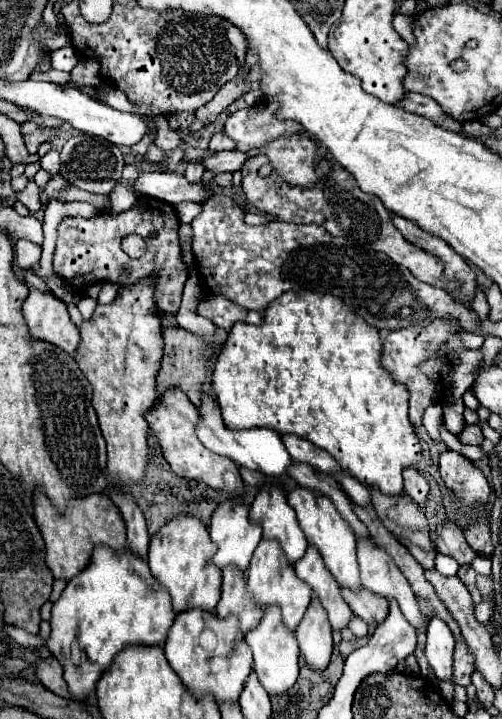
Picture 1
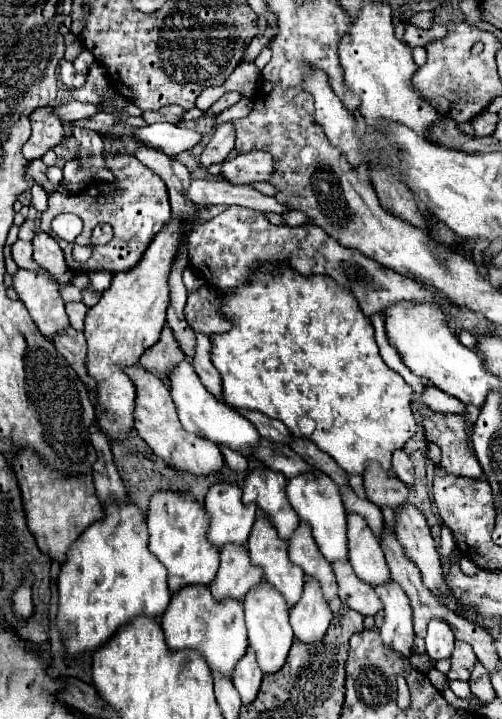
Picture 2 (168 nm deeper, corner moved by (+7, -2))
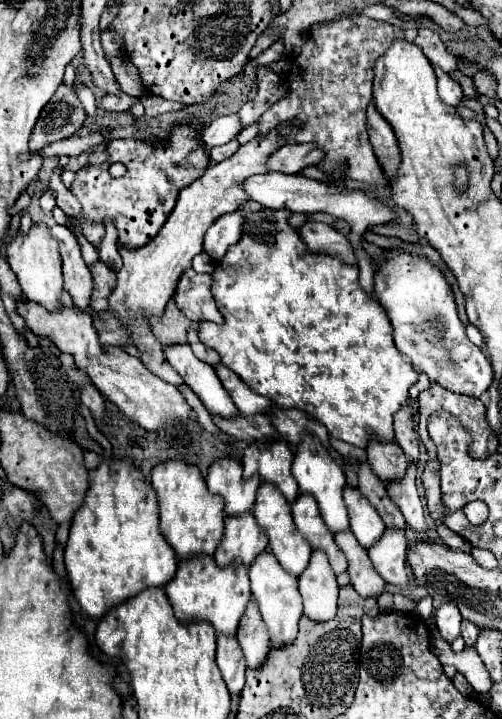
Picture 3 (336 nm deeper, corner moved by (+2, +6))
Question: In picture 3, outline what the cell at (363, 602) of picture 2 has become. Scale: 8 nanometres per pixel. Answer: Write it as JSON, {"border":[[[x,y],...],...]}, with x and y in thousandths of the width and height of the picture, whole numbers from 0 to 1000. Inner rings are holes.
{"border":[[[691,734],[691,740],[671,740],[667,754],[675,757],[675,762],[687,768],[687,773],[695,779],[691,796],[699,801],[703,818],[723,832],[763,826],[767,823],[767,807],[747,796],[747,790],[739,790],[739,779],[731,773],[731,765],[711,754],[703,740],[695,734]]]}

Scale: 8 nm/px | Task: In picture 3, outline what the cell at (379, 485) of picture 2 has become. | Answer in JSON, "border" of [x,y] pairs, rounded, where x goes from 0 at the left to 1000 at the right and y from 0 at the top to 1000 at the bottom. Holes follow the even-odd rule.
{"border":[[[739,612],[739,618],[731,618],[731,640],[743,651],[743,656],[763,668],[787,668],[795,662],[803,662],[803,656],[811,654],[811,634],[807,629],[791,620],[787,612],[771,615],[771,618],[755,618],[755,612]]]}

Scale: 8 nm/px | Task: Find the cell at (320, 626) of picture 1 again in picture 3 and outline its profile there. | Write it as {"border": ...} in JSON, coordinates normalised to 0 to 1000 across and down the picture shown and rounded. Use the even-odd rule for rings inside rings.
{"border":[[[624,768],[616,787],[596,804],[596,821],[604,829],[608,854],[620,862],[651,865],[671,851],[671,821],[675,812],[659,796],[647,768]]]}

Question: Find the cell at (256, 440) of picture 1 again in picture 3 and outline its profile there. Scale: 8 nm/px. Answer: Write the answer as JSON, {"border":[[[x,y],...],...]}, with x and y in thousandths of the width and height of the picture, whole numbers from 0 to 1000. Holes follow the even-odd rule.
{"border":[[[341,478],[325,484],[333,503],[365,523],[369,534],[396,551],[404,565],[432,579],[460,581],[476,576],[456,545],[444,540],[424,509],[400,503],[376,478]]]}

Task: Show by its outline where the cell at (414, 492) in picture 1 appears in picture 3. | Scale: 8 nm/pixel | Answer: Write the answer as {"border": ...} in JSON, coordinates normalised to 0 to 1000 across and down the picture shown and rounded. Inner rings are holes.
{"border":[[[815,554],[811,565],[803,565],[787,576],[787,612],[803,623],[803,629],[811,631],[815,640],[835,637],[835,609],[831,609],[827,590],[823,590],[827,570],[831,570],[831,556]]]}

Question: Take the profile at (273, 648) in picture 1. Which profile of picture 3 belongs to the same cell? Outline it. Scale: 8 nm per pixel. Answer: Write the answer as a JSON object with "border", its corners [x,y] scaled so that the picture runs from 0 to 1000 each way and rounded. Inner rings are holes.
{"border":[[[532,765],[532,768],[524,768],[524,773],[516,773],[516,779],[508,779],[508,784],[500,784],[496,804],[500,804],[500,823],[508,826],[520,857],[536,873],[540,898],[556,901],[556,898],[580,896],[592,885],[592,865],[604,854],[600,826],[592,818],[592,801],[572,798],[572,793],[564,787],[556,787],[548,773],[540,773],[540,768]]]}

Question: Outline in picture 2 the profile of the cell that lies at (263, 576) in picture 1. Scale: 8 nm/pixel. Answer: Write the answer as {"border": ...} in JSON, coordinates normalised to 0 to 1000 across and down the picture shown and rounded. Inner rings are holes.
{"border":[[[514,715],[514,723],[506,726],[506,734],[502,734],[502,743],[494,748],[494,768],[498,768],[498,779],[506,787],[522,790],[526,796],[526,807],[546,815],[574,837],[574,846],[590,843],[590,837],[598,834],[602,829],[602,815],[606,815],[606,796],[598,787],[582,784],[574,779],[574,759],[570,754],[562,754],[558,745],[550,745],[546,740],[546,732],[534,729],[534,723],[526,718]]]}

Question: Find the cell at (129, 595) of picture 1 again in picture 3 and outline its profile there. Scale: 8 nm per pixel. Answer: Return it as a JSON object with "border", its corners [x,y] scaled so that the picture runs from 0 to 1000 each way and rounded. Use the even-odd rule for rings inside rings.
{"border":[[[209,637],[181,654],[181,679],[165,695],[165,707],[157,707],[141,723],[137,751],[129,757],[129,790],[161,848],[181,860],[201,860],[213,848],[285,823],[289,818],[325,818],[349,801],[349,765],[317,740],[317,695],[301,670],[289,668],[261,640]]]}

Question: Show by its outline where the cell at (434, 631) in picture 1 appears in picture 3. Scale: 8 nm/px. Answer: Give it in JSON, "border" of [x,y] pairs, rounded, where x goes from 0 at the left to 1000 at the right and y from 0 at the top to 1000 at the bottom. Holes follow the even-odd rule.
{"border":[[[898,837],[878,840],[878,846],[871,848],[871,873],[875,873],[878,885],[890,893],[902,893],[914,885],[914,871],[918,871],[914,846],[906,846],[906,840],[898,840]]]}

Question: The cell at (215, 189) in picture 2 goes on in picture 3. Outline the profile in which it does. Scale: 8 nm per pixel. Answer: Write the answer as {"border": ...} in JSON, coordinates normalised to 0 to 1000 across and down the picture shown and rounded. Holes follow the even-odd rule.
{"border":[[[536,239],[536,242],[524,242],[524,245],[500,245],[484,256],[484,261],[500,273],[500,278],[508,278],[508,281],[516,281],[520,287],[532,287],[532,289],[572,289],[580,295],[608,295],[608,298],[647,295],[651,292],[659,300],[695,309],[699,312],[699,325],[693,328],[693,332],[713,362],[715,394],[733,409],[743,408],[745,373],[739,370],[739,357],[723,346],[717,332],[727,320],[731,320],[731,314],[771,312],[771,306],[779,306],[779,300],[787,300],[787,295],[779,295],[779,289],[763,289],[763,284],[755,284],[751,278],[739,278],[739,273],[731,273],[731,267],[687,264],[687,261],[683,264],[659,261],[647,253],[620,250],[620,248],[604,245],[604,242]]]}

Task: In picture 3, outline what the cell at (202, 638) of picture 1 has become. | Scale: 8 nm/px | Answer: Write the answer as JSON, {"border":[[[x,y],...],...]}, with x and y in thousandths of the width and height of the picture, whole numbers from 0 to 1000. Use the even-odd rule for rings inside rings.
{"border":[[[428,776],[373,779],[373,784],[353,784],[353,796],[341,804],[341,812],[333,812],[329,823],[341,834],[349,857],[361,865],[412,862],[428,871],[432,879],[468,882],[500,829],[494,789],[478,782],[438,790],[428,784]]]}

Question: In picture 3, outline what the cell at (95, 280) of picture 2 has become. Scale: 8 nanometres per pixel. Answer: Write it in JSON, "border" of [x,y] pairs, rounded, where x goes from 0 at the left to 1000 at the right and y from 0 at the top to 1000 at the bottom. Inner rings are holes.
{"border":[[[205,306],[209,312],[209,331],[201,337],[201,348],[197,348],[197,362],[209,364],[221,376],[237,376],[241,373],[241,356],[233,350],[233,323],[221,306]]]}

